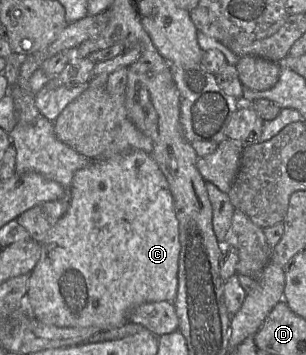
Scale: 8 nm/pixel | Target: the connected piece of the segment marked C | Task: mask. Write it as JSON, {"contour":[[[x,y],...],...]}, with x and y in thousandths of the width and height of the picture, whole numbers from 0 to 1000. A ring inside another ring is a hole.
{"contour":[[[435,423],[346,448],[301,448],[288,468],[252,479],[239,496],[229,541],[229,580],[219,597],[163,645],[134,685],[137,713],[98,769],[85,856],[92,882],[134,910],[190,921],[294,921],[330,930],[386,924],[422,907],[422,882],[467,854],[549,848],[565,854],[578,834],[582,755],[592,687],[585,625],[572,600],[569,563],[552,518],[513,456],[467,423]]]}

